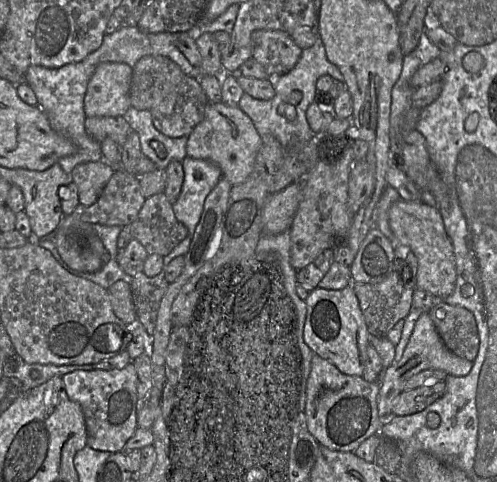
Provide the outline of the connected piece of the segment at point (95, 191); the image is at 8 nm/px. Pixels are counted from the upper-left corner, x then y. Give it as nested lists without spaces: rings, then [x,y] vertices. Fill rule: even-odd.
[[[105,161],[85,162],[75,166],[70,175],[72,183],[77,186],[80,204],[94,204],[113,173],[113,168]]]

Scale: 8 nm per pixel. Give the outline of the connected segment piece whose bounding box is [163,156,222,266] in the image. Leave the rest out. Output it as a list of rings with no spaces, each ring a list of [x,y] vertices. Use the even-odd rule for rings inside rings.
[[[186,156],[181,162],[184,179],[178,199],[172,204],[174,214],[188,230],[187,237],[168,255],[163,257],[164,266],[178,257],[184,256],[201,218],[204,202],[222,177],[221,169],[209,161]]]

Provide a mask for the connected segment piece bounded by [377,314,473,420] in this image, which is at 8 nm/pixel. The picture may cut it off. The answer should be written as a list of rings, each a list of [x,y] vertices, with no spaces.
[[[423,314],[417,321],[410,340],[399,361],[395,361],[391,366],[384,369],[380,378],[380,390],[378,394],[377,406],[378,414],[382,420],[387,420],[392,416],[392,407],[395,399],[403,390],[403,385],[414,375],[423,370],[437,369],[452,376],[465,376],[471,368],[473,362],[458,357],[452,353],[441,340],[435,325],[428,314]]]

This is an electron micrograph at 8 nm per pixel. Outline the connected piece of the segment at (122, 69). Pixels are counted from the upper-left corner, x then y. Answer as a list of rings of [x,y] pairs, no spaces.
[[[100,63],[85,93],[85,116],[123,116],[131,107],[129,92],[132,75],[132,68],[125,63]]]

